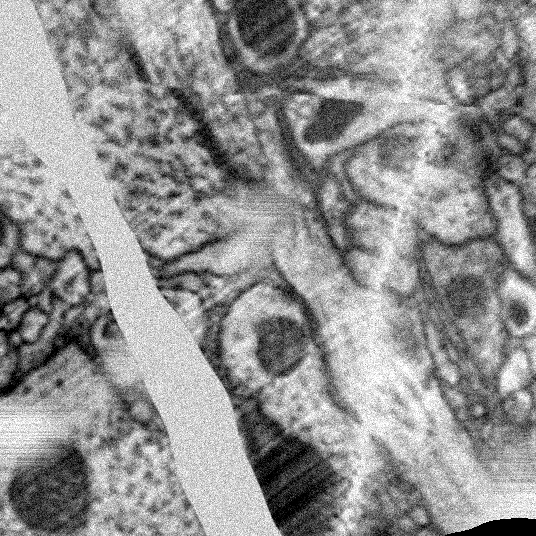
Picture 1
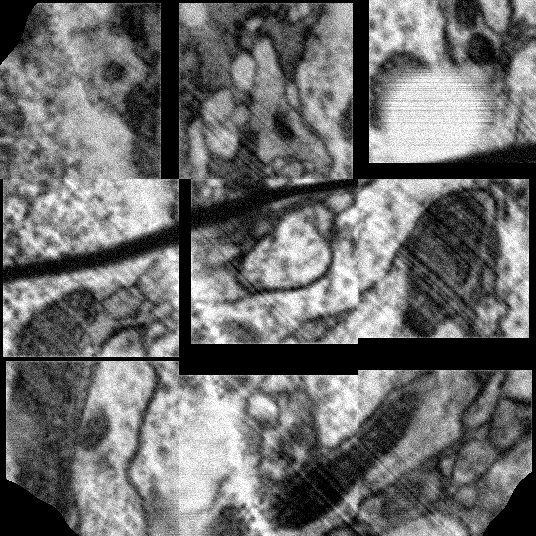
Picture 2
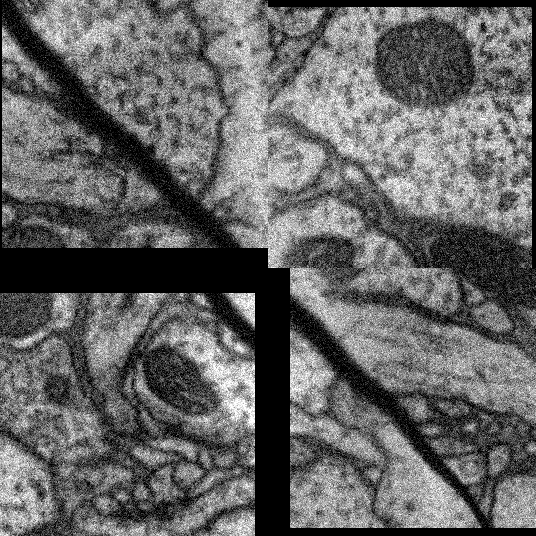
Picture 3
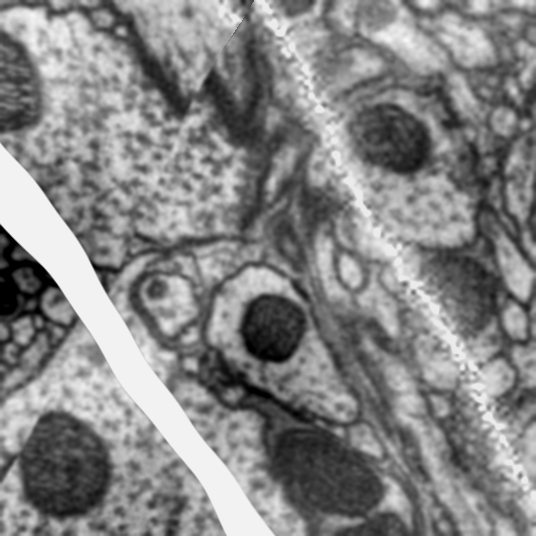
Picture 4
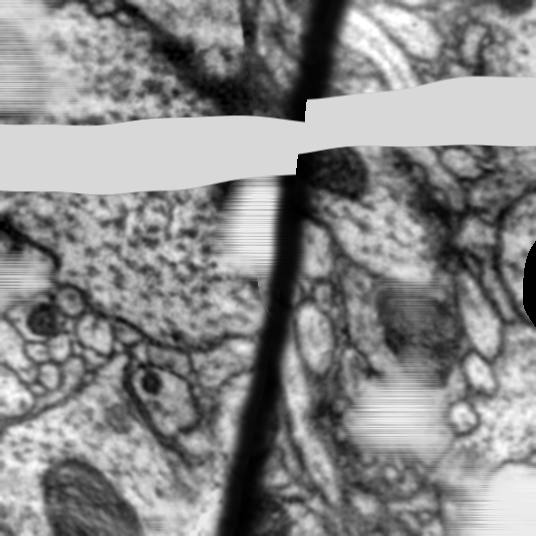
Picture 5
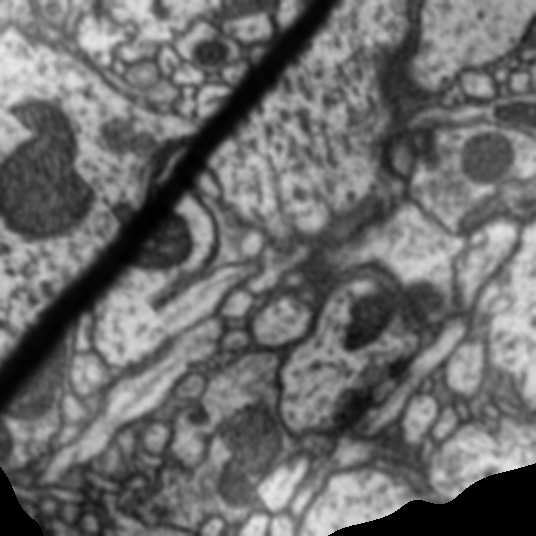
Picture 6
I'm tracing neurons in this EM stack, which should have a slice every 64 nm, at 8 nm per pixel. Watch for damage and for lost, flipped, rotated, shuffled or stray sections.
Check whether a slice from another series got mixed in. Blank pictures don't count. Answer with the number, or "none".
2

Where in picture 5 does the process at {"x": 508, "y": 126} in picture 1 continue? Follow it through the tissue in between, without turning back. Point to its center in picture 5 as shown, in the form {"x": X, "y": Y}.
{"x": 458, "y": 160}

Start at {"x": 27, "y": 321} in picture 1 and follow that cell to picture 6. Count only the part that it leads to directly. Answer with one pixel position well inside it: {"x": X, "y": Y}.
{"x": 188, "y": 75}

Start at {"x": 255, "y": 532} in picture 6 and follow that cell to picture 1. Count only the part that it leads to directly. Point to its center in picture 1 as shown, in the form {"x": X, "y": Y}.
{"x": 523, "y": 311}

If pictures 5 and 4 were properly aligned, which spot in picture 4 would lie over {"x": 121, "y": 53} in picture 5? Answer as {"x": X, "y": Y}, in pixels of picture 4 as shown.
{"x": 117, "y": 67}

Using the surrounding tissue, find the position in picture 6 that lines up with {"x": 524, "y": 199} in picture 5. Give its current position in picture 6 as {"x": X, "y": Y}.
{"x": 402, "y": 474}

